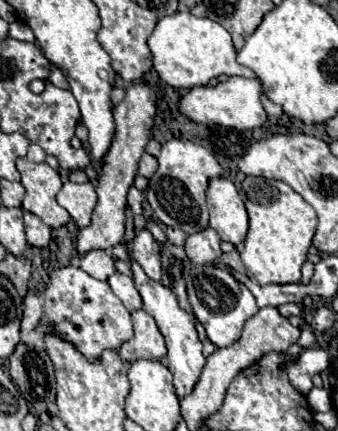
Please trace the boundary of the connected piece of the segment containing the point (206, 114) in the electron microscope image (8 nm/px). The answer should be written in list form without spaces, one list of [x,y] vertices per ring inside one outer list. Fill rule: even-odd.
[[[230,77],[226,83],[218,83],[216,87],[194,87],[180,99],[180,111],[196,121],[196,123],[216,123],[222,127],[232,127],[238,131],[262,127],[268,119],[262,107],[262,81],[258,77],[244,79],[244,77]]]

